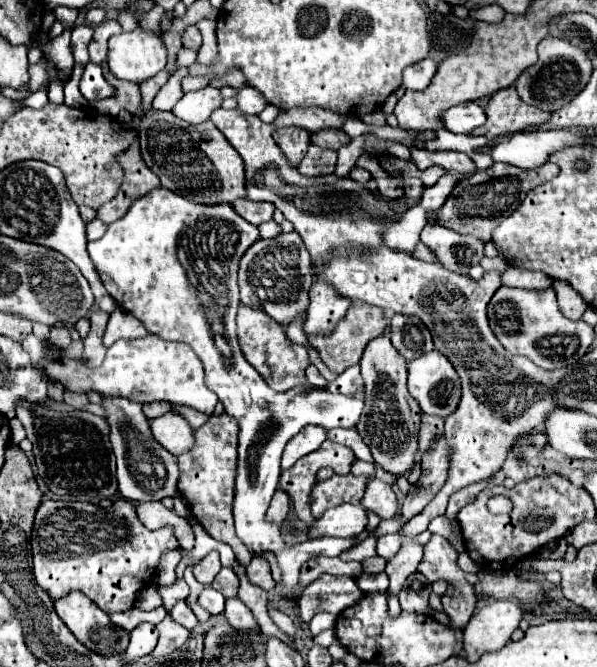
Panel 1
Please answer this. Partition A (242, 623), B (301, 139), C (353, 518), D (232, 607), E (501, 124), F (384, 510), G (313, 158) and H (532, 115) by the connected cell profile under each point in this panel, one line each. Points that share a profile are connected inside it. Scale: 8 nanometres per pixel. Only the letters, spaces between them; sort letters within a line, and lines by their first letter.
A D
B
C
E H
F
G

